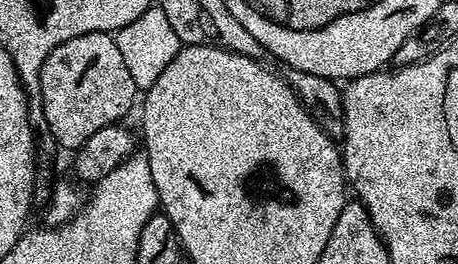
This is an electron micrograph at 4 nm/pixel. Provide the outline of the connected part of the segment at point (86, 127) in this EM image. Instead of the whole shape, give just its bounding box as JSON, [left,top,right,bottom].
[38,32,136,152]

